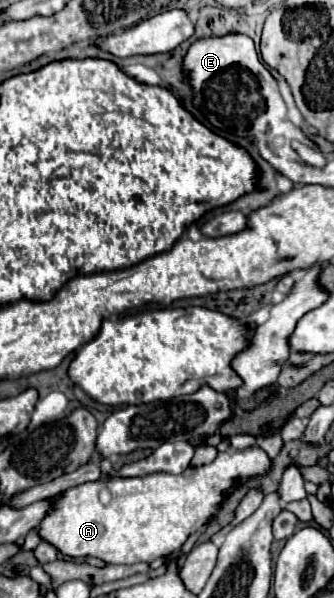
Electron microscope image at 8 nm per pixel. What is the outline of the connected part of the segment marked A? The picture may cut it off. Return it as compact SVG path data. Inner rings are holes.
M251 445L243 451L231 449L231 453L221 451L213 463L201 467L187 467L179 475L147 475L147 479L99 479L93 483L83 483L73 487L55 503L55 507L47 513L47 517L39 525L39 535L43 541L49 541L63 555L69 557L97 557L105 563L151 563L159 557L167 557L177 551L193 531L197 531L203 523L215 521L217 511L223 505L223 497L227 491L235 491L243 487L247 481L255 477L263 477L271 471L269 455Z

